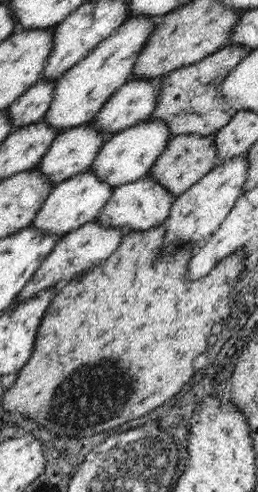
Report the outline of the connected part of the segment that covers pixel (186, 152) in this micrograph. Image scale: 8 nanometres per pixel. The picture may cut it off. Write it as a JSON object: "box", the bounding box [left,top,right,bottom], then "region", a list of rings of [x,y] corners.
{"box":[150,134,217,195],"region":[[[181,134],[173,135],[163,153],[156,159],[150,173],[163,186],[169,188],[173,194],[181,195],[189,187],[193,187],[204,175],[207,175],[216,164],[217,142],[215,135]]]}

